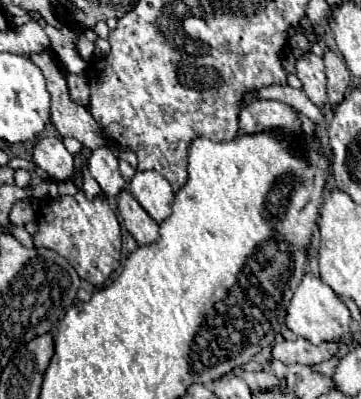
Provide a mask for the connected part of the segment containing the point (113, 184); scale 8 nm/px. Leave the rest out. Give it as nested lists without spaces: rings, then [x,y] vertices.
[[[107,146],[97,148],[91,154],[89,170],[93,178],[99,182],[105,196],[115,198],[125,188],[125,180],[119,174],[119,160],[113,156],[113,152]]]

